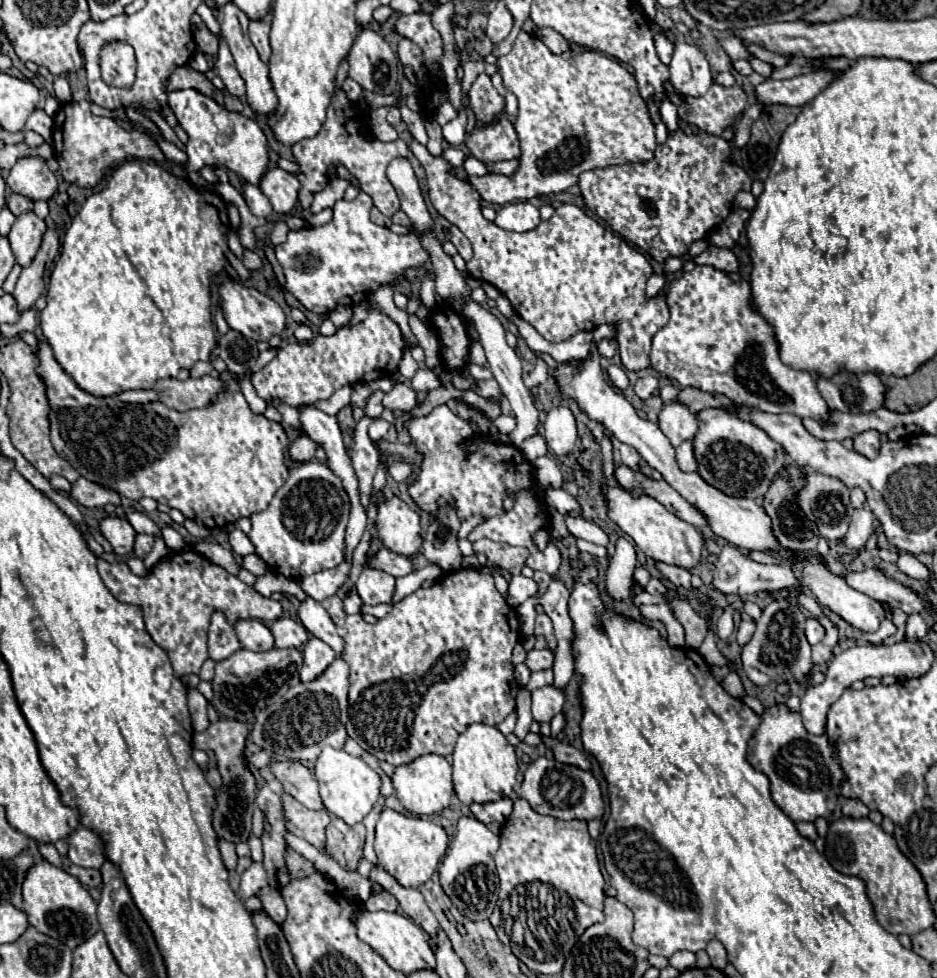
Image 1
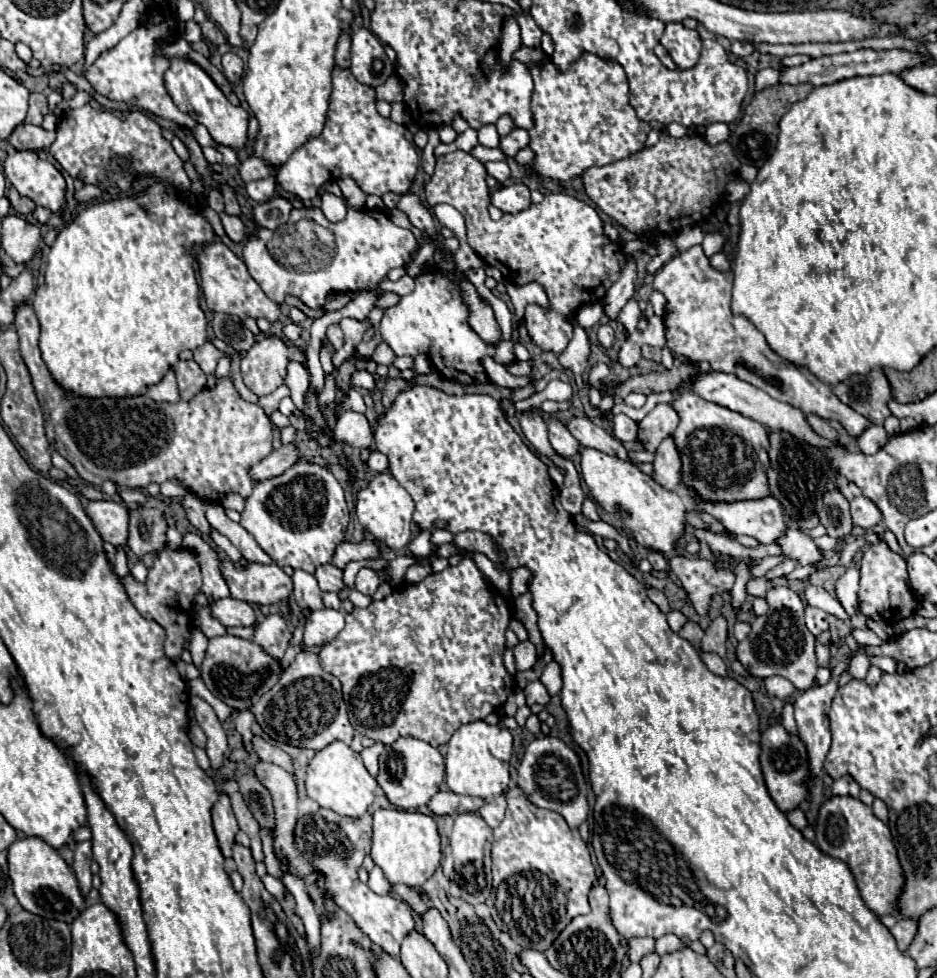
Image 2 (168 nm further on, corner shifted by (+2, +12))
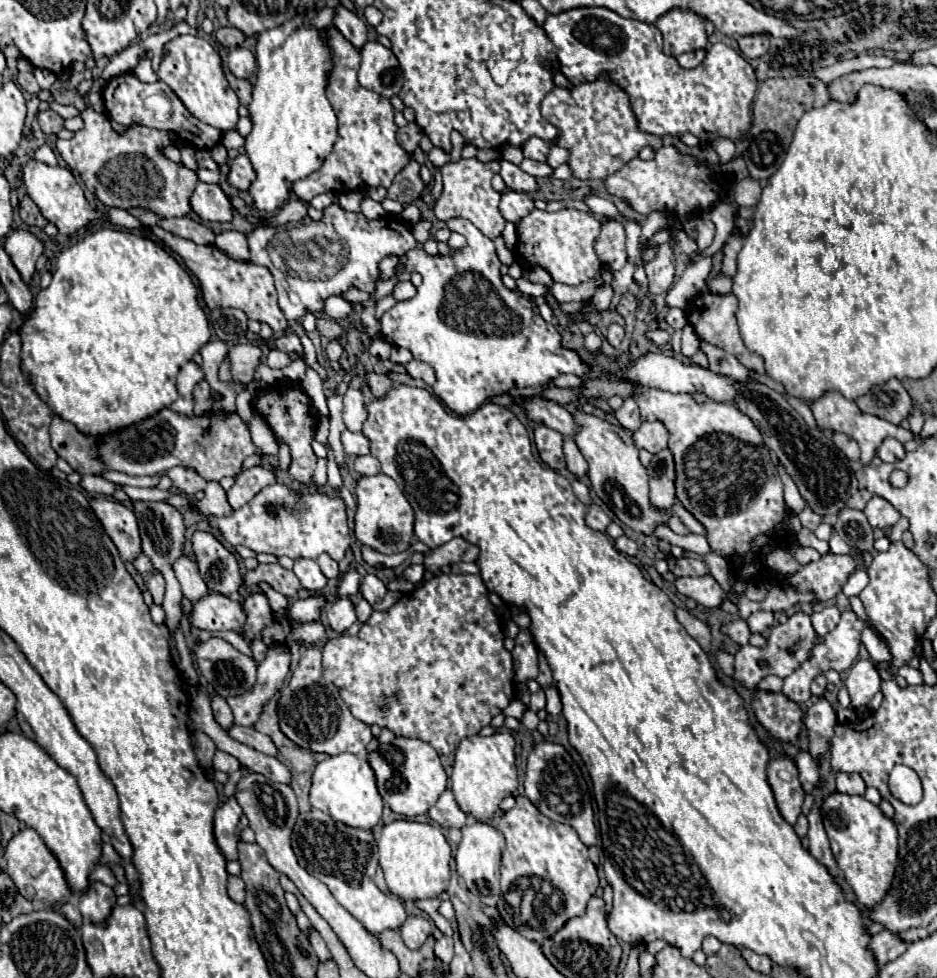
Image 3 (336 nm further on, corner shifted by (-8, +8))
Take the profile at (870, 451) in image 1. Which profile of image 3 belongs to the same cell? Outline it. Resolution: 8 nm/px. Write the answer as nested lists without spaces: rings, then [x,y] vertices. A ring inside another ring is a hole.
[[[888,437],[878,447],[878,457],[882,461],[886,461],[886,463],[894,463],[896,459],[902,459],[904,455],[906,455],[906,451],[904,451],[904,447],[902,447],[902,443],[898,439],[890,439]]]

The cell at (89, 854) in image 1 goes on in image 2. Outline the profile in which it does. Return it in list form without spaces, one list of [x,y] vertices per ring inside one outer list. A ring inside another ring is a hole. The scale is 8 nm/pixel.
[[[82,841],[74,847],[74,875],[78,881],[78,887],[82,895],[86,897],[92,889],[92,873],[90,873],[90,861],[92,861],[92,843]]]

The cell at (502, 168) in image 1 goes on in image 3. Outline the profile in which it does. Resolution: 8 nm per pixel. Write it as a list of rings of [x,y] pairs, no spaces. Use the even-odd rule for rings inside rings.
[[[552,145],[552,147],[550,147],[550,155],[548,155],[546,163],[548,163],[548,165],[554,169],[554,167],[558,167],[558,165],[566,163],[566,161],[568,161],[568,151],[564,151],[562,147]]]

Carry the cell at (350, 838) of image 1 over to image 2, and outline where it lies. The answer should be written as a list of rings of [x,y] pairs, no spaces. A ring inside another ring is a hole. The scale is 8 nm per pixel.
[[[318,809],[316,813],[300,815],[296,829],[294,829],[294,843],[298,853],[320,873],[326,881],[326,893],[332,901],[346,911],[354,923],[386,953],[398,957],[400,955],[400,941],[414,929],[414,919],[410,907],[402,899],[394,899],[392,895],[376,895],[356,877],[370,843],[372,843],[372,827],[360,819],[340,817],[334,811]]]

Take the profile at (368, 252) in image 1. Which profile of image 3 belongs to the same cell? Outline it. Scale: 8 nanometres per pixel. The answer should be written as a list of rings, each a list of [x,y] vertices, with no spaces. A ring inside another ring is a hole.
[[[340,205],[326,207],[324,217],[320,221],[312,221],[310,217],[306,217],[298,223],[288,223],[282,227],[262,225],[248,233],[246,239],[250,245],[250,261],[256,265],[264,265],[272,273],[278,291],[278,303],[286,319],[300,319],[306,313],[320,313],[324,311],[324,303],[328,297],[342,295],[350,287],[356,287],[372,295],[376,291],[376,281],[380,279],[380,261],[388,255],[402,255],[414,249],[418,243],[412,231],[398,217],[370,221],[360,211],[348,213]]]

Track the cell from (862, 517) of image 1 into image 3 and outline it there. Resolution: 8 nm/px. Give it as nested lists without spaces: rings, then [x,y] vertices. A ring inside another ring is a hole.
[[[872,497],[866,503],[864,515],[874,529],[890,529],[900,519],[900,513],[886,499],[880,497]]]

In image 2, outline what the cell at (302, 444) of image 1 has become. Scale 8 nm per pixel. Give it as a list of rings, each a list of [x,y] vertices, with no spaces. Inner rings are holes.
[[[282,445],[278,451],[272,451],[266,459],[262,459],[262,463],[256,463],[254,467],[250,467],[250,477],[258,483],[270,477],[278,477],[282,475],[286,469],[290,469],[298,459],[296,453],[296,445]]]

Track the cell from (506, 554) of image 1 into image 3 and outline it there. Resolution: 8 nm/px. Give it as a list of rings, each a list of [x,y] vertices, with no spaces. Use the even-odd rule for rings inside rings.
[[[454,537],[452,541],[434,549],[432,555],[426,555],[424,567],[428,571],[438,571],[442,565],[452,565],[458,561],[478,561],[478,557],[480,557],[480,549],[476,545],[468,543],[462,537]]]

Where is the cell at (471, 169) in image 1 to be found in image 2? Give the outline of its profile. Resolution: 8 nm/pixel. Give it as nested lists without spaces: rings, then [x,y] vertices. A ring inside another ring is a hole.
[[[488,161],[486,163],[486,171],[488,171],[488,175],[492,175],[498,183],[504,183],[504,181],[508,181],[510,179],[510,167],[508,167],[508,163],[504,163],[504,161]]]

